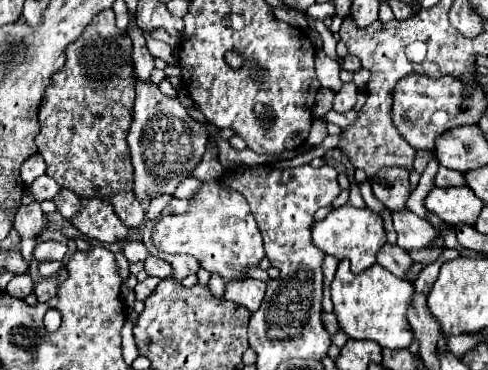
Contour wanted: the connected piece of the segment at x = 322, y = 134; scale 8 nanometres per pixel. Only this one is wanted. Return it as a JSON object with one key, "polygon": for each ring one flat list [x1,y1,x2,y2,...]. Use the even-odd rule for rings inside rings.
{"polygon":[[317,119,313,123,313,128,308,136,308,144,312,147,318,146,328,135,327,121,324,119]]}

